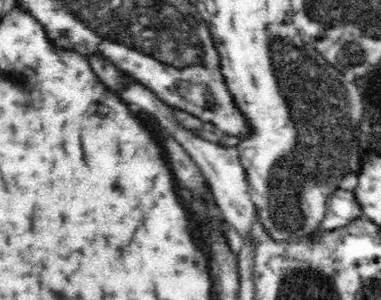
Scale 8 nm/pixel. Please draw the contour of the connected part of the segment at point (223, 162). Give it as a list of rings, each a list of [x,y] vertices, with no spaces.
[[[122,75],[122,89],[120,89],[120,97],[128,103],[138,105],[140,109],[153,113],[158,121],[158,125],[165,131],[167,135],[176,141],[184,152],[194,160],[202,174],[206,176],[209,187],[213,192],[219,210],[222,211],[223,217],[226,218],[228,225],[232,225],[238,229],[239,233],[246,237],[250,233],[250,227],[253,223],[253,213],[256,210],[255,204],[252,202],[246,179],[246,171],[239,161],[239,154],[234,147],[220,147],[220,145],[210,143],[196,135],[192,129],[185,128],[176,116],[174,110],[168,104],[165,104],[150,88],[138,87],[138,81],[130,83],[130,79],[126,79],[126,75]]]

